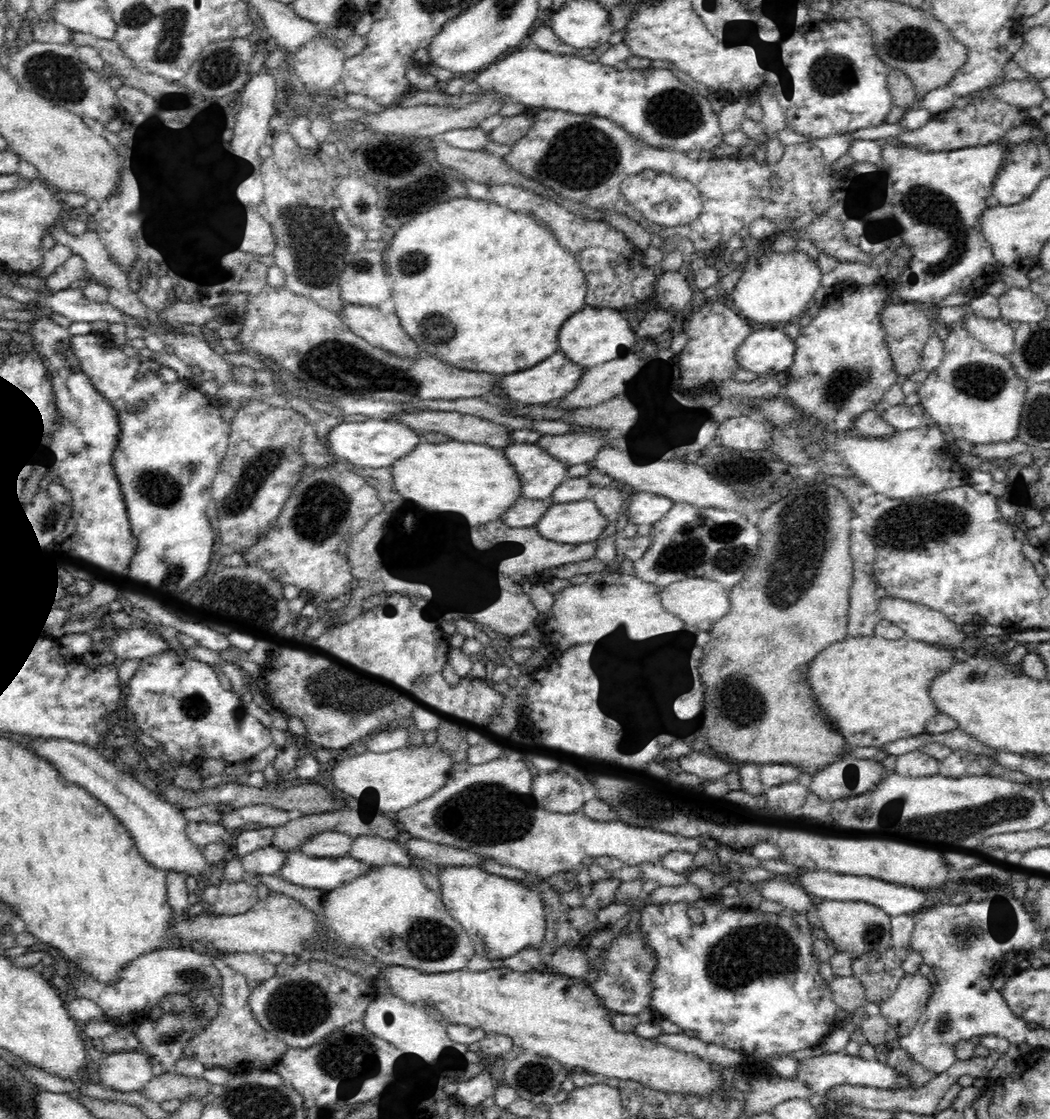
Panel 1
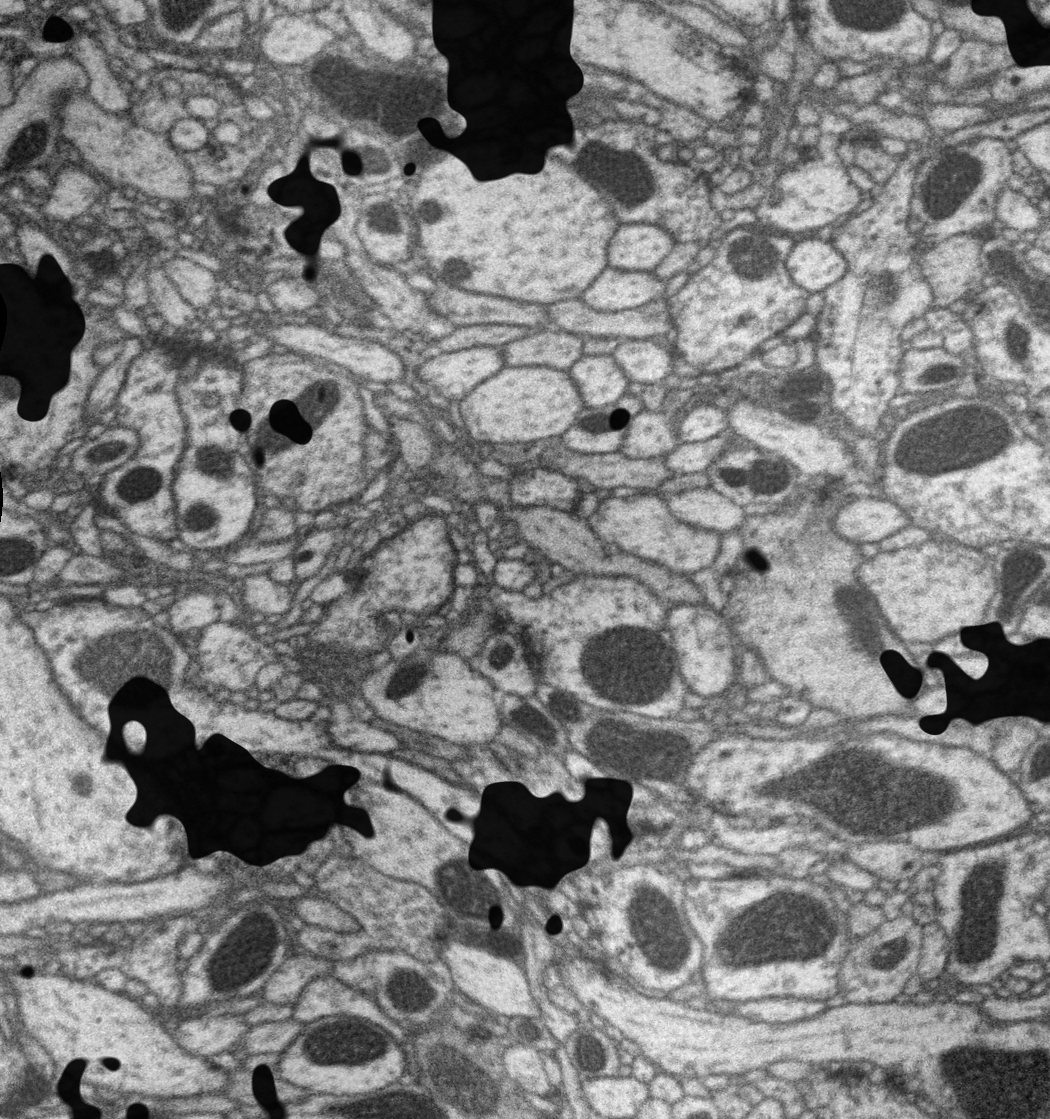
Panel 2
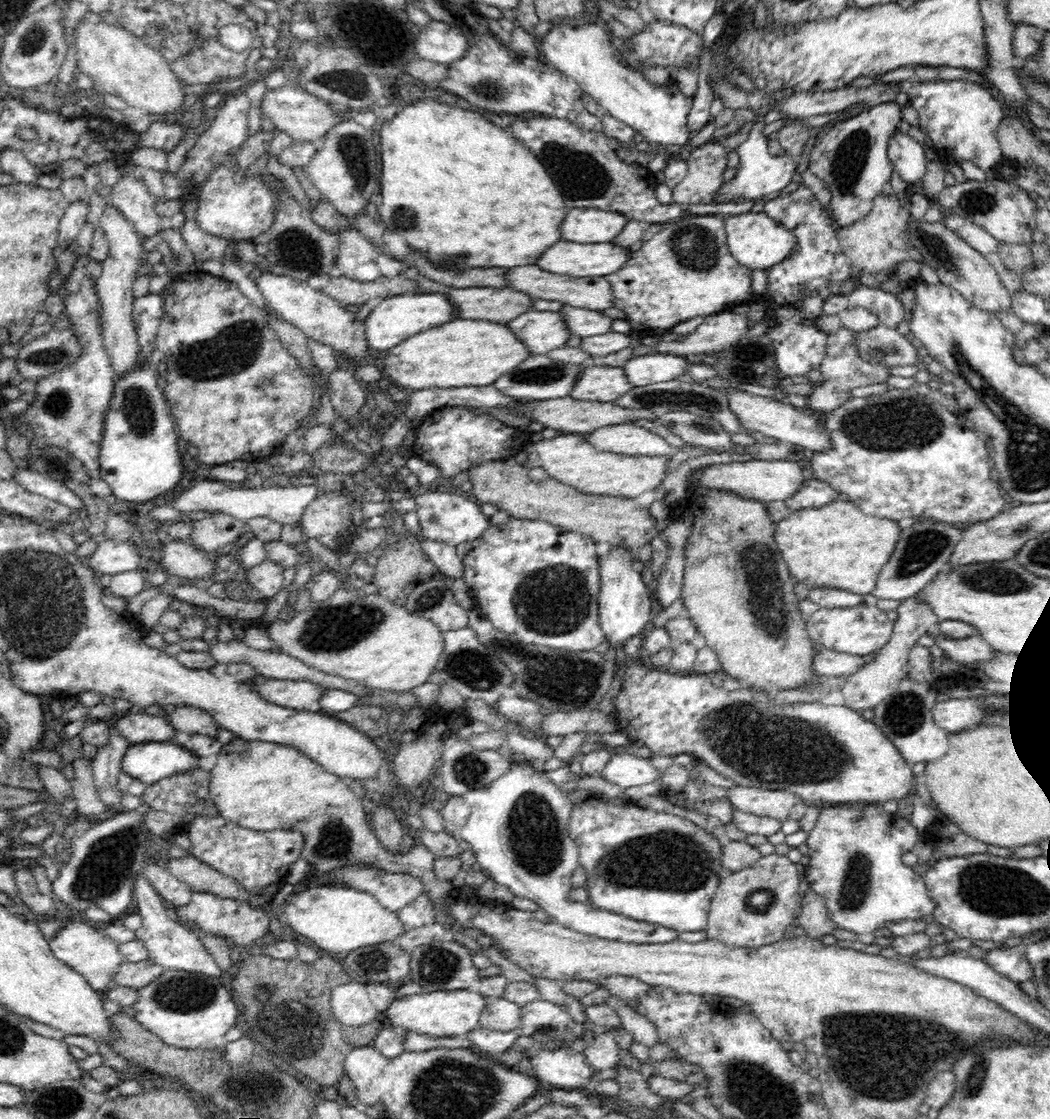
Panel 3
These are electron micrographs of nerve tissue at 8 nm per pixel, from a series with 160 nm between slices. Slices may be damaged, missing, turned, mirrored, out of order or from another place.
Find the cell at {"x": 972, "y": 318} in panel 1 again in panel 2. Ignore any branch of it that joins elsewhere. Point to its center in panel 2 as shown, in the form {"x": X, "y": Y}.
{"x": 1039, "y": 259}

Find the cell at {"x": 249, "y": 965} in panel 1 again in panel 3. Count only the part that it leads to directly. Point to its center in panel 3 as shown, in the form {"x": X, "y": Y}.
{"x": 200, "y": 878}

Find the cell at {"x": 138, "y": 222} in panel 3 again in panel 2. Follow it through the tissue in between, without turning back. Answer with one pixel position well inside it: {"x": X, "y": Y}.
{"x": 198, "y": 285}

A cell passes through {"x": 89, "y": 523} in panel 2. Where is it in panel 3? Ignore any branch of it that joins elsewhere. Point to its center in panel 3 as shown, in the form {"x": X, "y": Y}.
{"x": 37, "y": 483}

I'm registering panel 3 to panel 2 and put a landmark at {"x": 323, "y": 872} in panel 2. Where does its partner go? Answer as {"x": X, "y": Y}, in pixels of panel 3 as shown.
{"x": 186, "y": 825}

